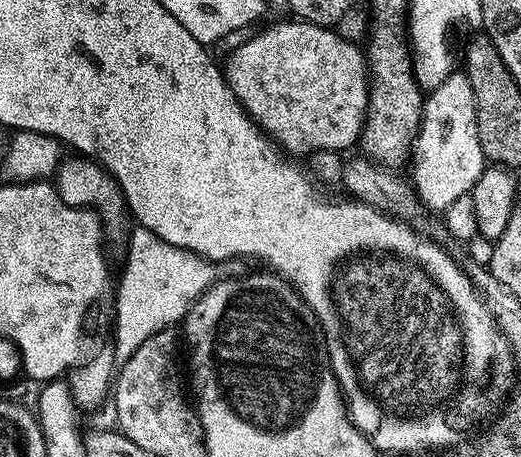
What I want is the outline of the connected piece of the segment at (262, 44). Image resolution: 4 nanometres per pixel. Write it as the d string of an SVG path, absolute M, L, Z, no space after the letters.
M298 19L290 20L279 21L253 34L232 51L227 65L225 61L229 87L260 129L288 154L310 155L321 149L346 151L350 145L358 146L371 98L369 66L364 50L335 33L339 31L334 28Z

